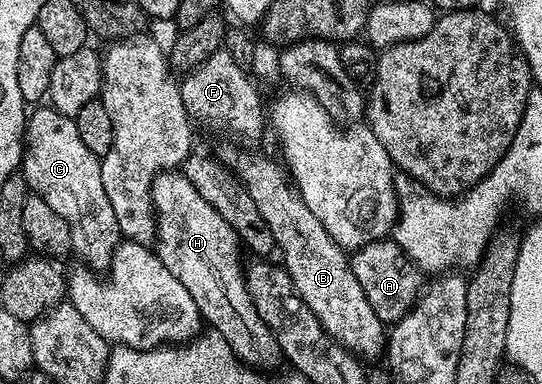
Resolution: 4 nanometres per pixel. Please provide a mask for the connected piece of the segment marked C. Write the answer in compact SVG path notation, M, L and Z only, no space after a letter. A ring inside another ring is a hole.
M48 104L37 109L41 108L27 118L20 173L24 174L30 191L47 200L47 204L67 220L72 253L77 253L81 257L78 259L94 271L108 271L122 236L115 220L115 208L111 208L111 200L107 200L107 191L103 188L101 158L79 140L79 128L70 115Z

